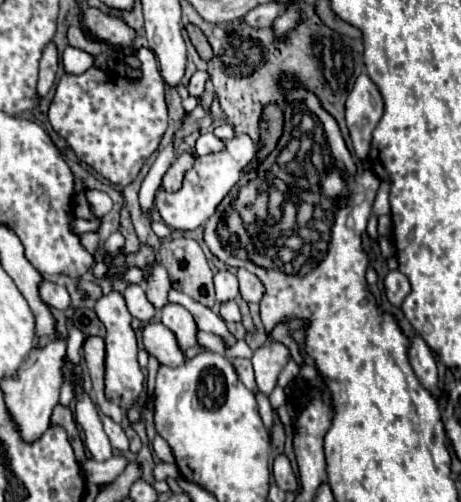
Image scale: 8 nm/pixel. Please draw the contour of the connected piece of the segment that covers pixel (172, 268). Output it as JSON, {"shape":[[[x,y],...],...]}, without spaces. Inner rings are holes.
{"shape":[[[164,238],[156,254],[156,260],[166,268],[172,288],[188,294],[190,298],[198,300],[208,308],[214,306],[216,298],[212,270],[196,240]]]}

